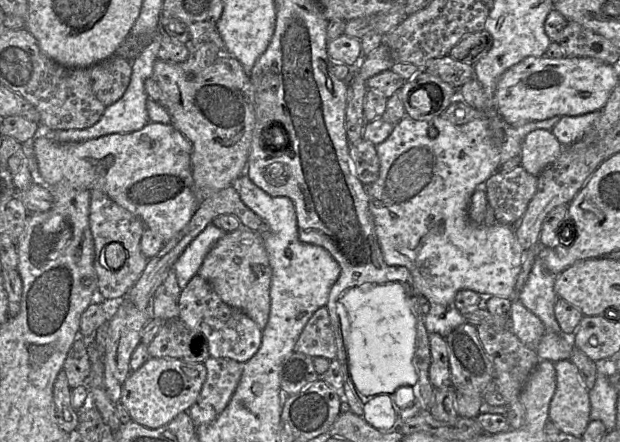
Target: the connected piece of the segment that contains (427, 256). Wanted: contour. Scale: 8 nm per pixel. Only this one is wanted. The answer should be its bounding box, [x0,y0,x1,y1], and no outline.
[364,111,600,337]

